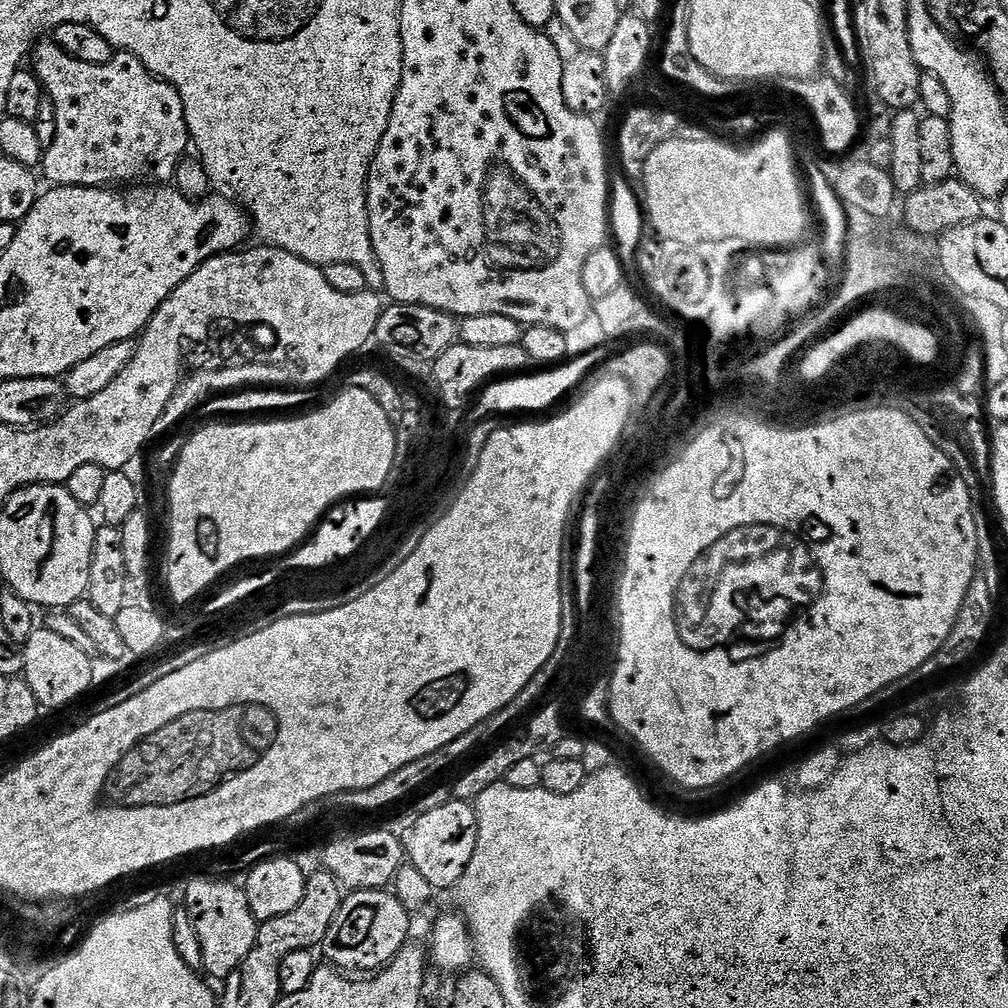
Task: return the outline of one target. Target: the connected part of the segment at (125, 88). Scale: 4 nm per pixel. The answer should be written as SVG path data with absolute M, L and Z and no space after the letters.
M54 42L43 43L37 43L34 48L34 71L44 83L44 91L54 106L58 122L56 140L44 153L43 179L48 179L49 185L62 188L102 188L171 181L176 175L176 167L190 148L186 114L176 87L146 70L139 58L129 52L120 52L118 58L113 58L106 66L90 66L90 62L70 58L70 54Z

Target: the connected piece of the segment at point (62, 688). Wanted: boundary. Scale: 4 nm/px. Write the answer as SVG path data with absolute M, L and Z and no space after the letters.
M46 626L37 627L34 634L22 646L24 650L24 671L22 679L28 683L37 705L44 708L64 708L76 700L92 684L93 657L82 654L74 642L66 642Z

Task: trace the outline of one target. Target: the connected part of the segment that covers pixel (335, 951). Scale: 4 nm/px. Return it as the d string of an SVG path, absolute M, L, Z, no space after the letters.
M359 890L345 895L340 903L334 922L330 922L330 930L326 930L326 938L322 951L329 965L348 974L372 974L384 968L409 943L408 919L410 913L406 906L388 890Z

